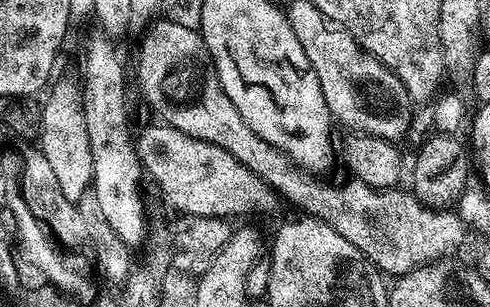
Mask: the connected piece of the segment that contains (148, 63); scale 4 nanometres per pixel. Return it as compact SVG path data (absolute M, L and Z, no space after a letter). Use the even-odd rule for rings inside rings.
M166 17L156 18L151 24L135 55L135 75L139 78L144 101L160 115L156 116L166 126L197 141L209 141L225 149L225 153L241 161L245 169L255 171L259 167L273 166L275 147L257 137L257 133L245 125L245 117L237 113L237 105L229 101L229 93L225 93L217 77L209 49L198 30Z

